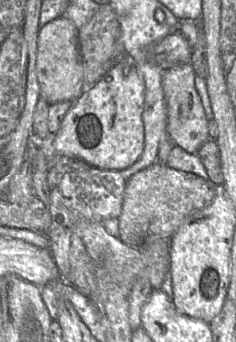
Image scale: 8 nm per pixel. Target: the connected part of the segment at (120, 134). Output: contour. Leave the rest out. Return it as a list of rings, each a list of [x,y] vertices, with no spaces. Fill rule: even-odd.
[[[125,53],[98,82],[86,88],[74,101],[54,134],[54,152],[105,170],[121,171],[131,166],[144,149],[144,90],[142,72]]]

